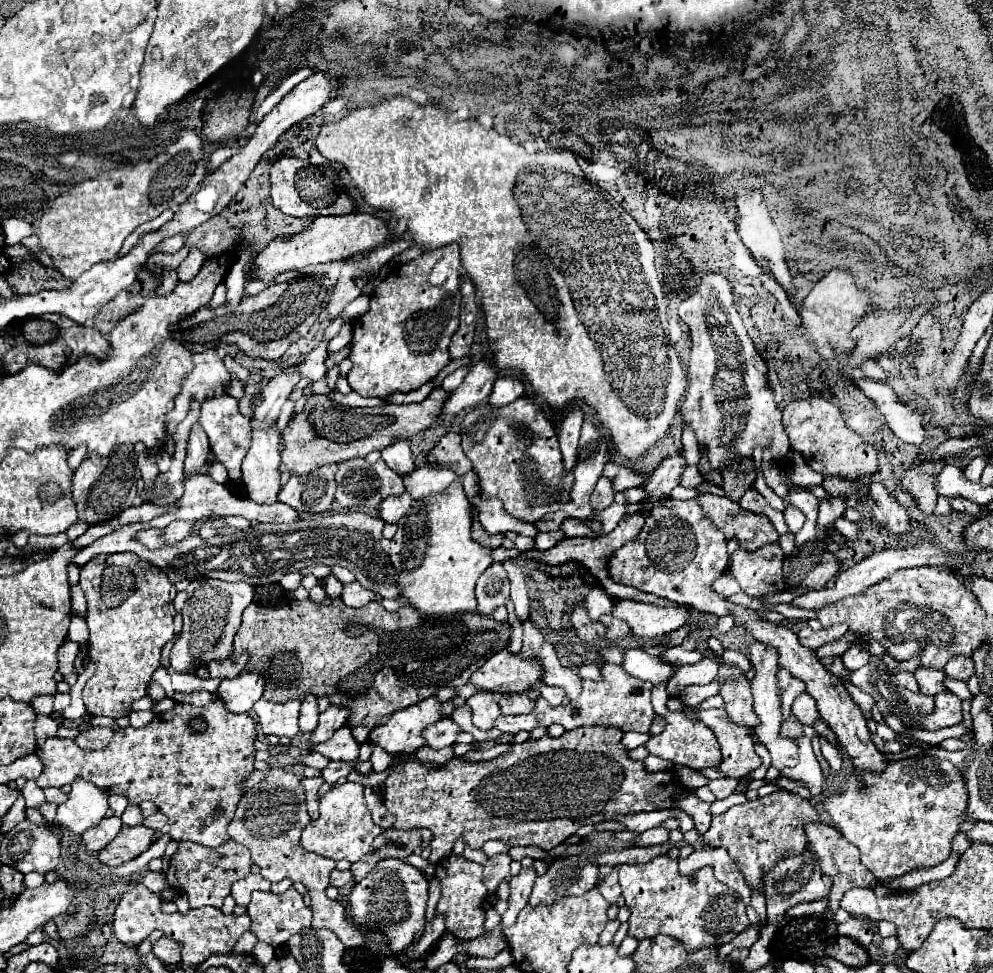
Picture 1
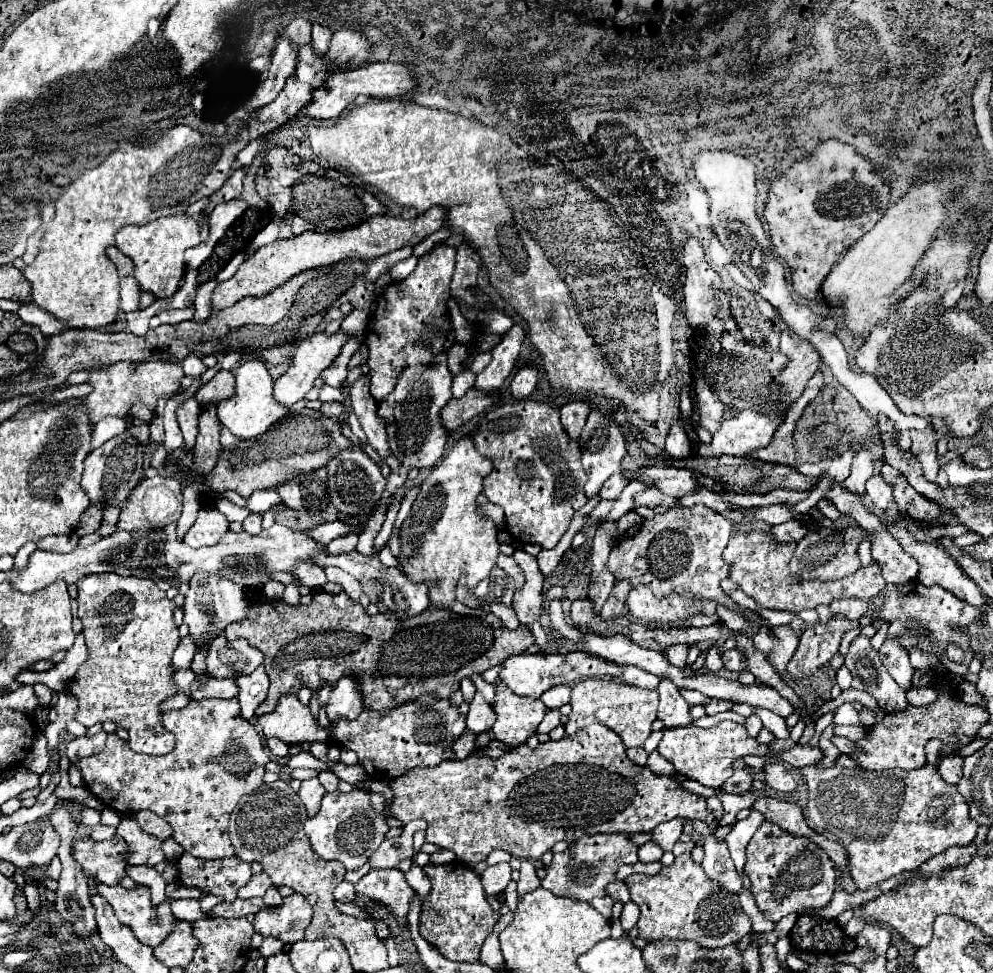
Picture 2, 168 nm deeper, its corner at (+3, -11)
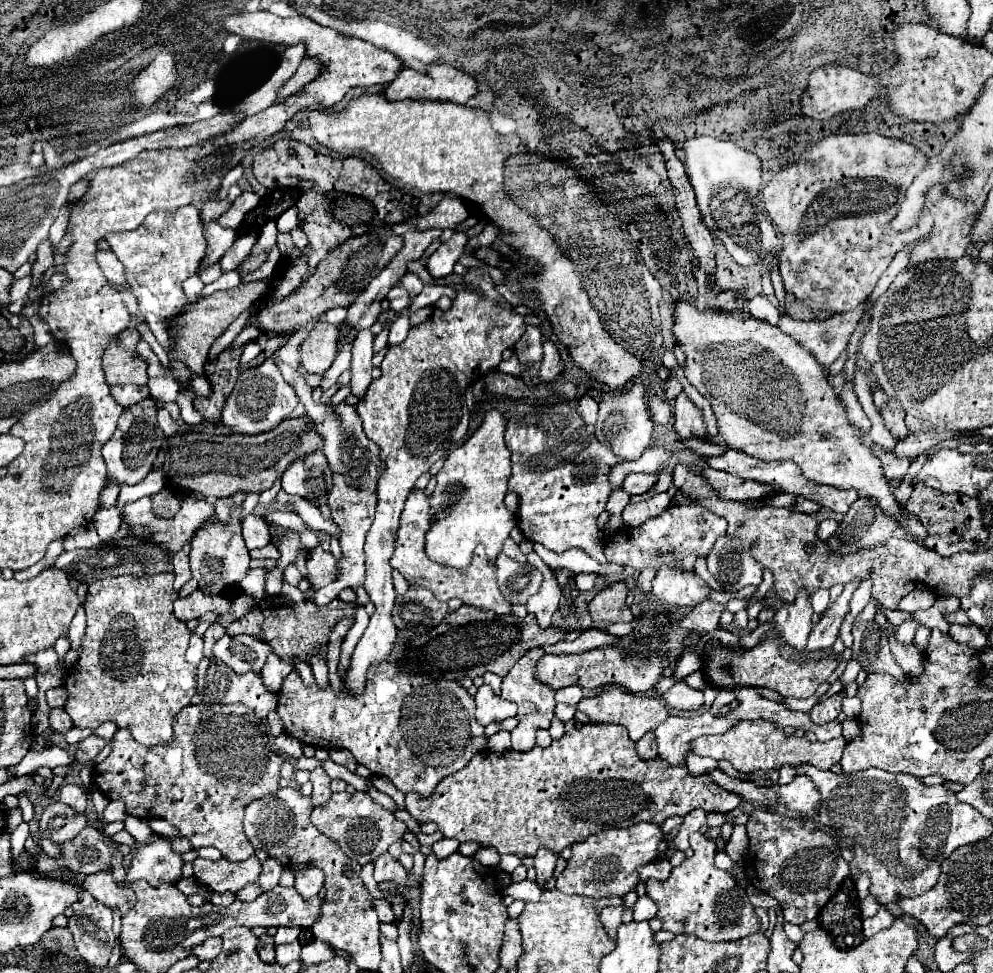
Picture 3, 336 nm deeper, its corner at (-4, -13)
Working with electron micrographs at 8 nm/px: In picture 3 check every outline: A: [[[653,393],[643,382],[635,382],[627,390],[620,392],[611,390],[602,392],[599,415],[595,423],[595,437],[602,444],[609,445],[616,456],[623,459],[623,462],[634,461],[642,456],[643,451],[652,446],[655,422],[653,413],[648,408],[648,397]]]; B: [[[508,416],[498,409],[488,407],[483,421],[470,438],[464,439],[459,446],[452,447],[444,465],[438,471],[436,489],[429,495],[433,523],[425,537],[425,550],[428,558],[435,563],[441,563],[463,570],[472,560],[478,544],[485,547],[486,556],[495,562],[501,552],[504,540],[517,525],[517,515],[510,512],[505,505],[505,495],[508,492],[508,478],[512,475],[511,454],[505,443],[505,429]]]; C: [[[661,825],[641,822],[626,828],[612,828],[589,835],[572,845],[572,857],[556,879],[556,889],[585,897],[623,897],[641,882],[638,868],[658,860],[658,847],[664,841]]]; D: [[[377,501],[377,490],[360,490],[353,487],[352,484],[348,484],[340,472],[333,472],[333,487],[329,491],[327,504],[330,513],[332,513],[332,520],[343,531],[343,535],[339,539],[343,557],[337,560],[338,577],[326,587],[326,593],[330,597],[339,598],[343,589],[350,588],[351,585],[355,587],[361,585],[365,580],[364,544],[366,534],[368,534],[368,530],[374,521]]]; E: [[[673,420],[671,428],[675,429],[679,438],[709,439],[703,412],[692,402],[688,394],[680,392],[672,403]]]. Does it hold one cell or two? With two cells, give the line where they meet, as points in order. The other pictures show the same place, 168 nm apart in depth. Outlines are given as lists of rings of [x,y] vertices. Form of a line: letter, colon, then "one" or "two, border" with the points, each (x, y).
A: one
B: one
C: one
D: one
E: one

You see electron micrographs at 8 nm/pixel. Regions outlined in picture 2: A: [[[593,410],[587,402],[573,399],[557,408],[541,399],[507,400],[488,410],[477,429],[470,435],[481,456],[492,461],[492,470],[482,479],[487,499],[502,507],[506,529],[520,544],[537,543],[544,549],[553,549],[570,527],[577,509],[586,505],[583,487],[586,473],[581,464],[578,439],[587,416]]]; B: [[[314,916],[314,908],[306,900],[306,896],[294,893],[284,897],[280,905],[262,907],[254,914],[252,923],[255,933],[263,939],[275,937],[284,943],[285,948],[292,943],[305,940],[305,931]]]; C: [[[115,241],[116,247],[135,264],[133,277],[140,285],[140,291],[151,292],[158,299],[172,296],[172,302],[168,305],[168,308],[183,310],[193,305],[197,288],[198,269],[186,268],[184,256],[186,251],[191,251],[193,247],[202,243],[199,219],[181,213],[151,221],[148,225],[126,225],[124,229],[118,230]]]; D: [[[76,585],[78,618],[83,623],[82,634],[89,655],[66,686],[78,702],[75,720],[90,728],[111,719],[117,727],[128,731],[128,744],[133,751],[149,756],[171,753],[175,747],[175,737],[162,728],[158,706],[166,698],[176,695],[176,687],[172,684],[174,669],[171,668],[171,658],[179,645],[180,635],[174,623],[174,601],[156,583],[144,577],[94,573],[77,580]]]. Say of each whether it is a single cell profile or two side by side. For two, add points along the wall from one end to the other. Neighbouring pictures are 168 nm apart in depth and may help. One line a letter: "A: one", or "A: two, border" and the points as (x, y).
A: two, border (560, 408), (559, 420), (564, 432), (571, 439), (577, 440)
B: one
C: two, border (186, 268), (178, 282), (172, 296)
D: one

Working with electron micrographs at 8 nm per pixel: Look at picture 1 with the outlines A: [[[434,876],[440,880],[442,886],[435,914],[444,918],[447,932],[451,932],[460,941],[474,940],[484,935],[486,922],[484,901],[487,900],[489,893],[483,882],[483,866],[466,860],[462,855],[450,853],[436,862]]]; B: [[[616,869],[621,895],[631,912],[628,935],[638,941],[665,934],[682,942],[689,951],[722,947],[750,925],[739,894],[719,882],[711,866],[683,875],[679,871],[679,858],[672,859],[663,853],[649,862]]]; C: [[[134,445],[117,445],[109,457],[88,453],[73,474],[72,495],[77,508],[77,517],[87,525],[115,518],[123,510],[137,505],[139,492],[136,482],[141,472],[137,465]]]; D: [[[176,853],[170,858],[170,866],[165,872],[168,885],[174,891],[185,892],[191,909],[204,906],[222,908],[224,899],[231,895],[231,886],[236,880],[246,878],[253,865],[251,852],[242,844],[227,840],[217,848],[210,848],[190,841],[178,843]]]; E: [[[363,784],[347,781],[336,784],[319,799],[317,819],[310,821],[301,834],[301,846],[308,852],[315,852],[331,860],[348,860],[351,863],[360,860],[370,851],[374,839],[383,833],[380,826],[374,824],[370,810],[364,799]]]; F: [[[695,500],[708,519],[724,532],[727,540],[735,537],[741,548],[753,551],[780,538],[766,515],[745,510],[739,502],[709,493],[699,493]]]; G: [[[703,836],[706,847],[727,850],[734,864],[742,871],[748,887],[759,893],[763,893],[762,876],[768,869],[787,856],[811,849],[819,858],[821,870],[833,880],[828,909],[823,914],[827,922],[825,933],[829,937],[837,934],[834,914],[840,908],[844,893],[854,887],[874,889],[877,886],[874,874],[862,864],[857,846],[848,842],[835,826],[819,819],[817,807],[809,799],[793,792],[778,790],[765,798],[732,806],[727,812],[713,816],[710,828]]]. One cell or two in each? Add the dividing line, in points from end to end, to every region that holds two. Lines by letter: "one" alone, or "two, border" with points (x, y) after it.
A: one
B: one
C: one
D: one
E: one
F: one
G: two, border (819, 819), (808, 820), (803, 825), (803, 832), (807, 839), (808, 847)

